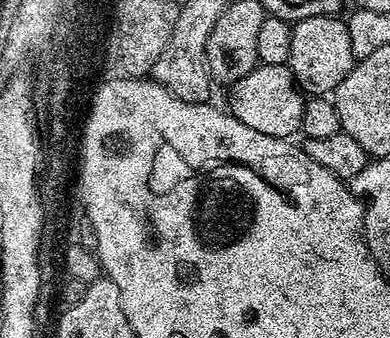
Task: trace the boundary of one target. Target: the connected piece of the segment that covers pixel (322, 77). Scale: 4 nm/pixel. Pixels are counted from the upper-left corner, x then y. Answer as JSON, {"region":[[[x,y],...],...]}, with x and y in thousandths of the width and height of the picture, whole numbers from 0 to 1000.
{"region":[[[818,47],[815,53],[774,53],[749,71],[749,98],[744,101],[744,172],[736,192],[749,207],[749,228],[762,251],[782,275],[800,284],[841,284],[859,275],[864,254],[897,219],[897,207],[915,180],[908,148],[897,136],[897,101],[892,74],[872,47]]]}

